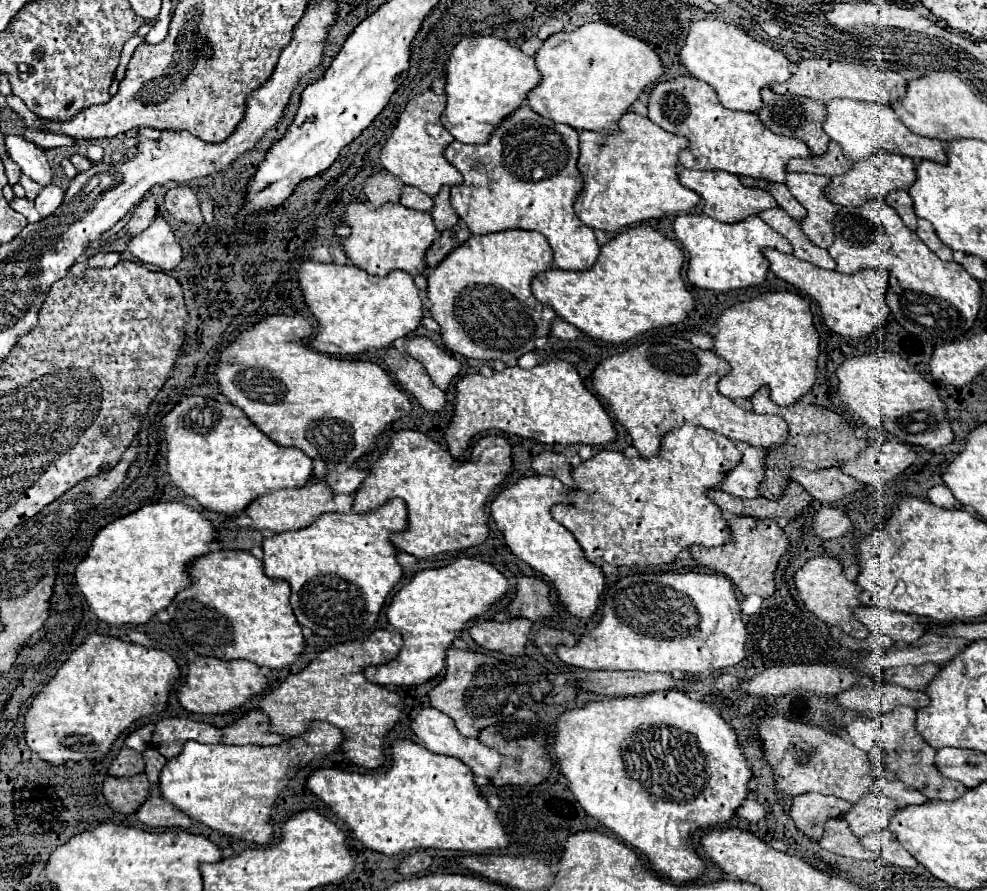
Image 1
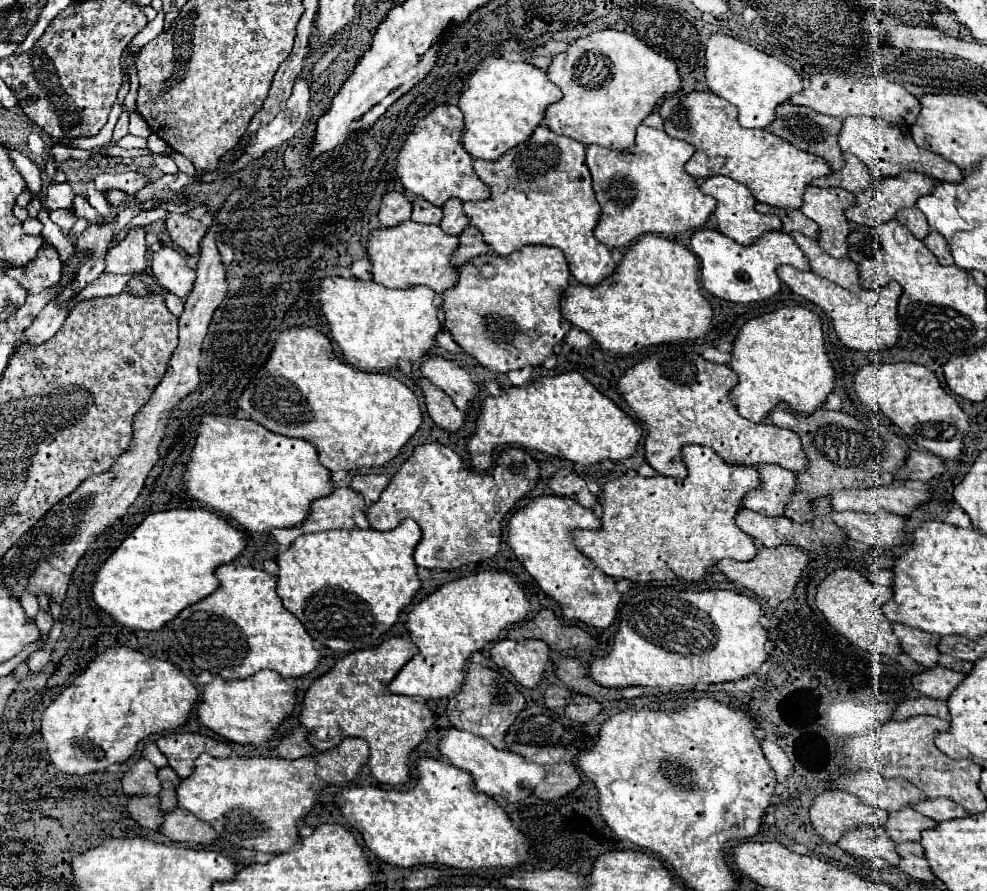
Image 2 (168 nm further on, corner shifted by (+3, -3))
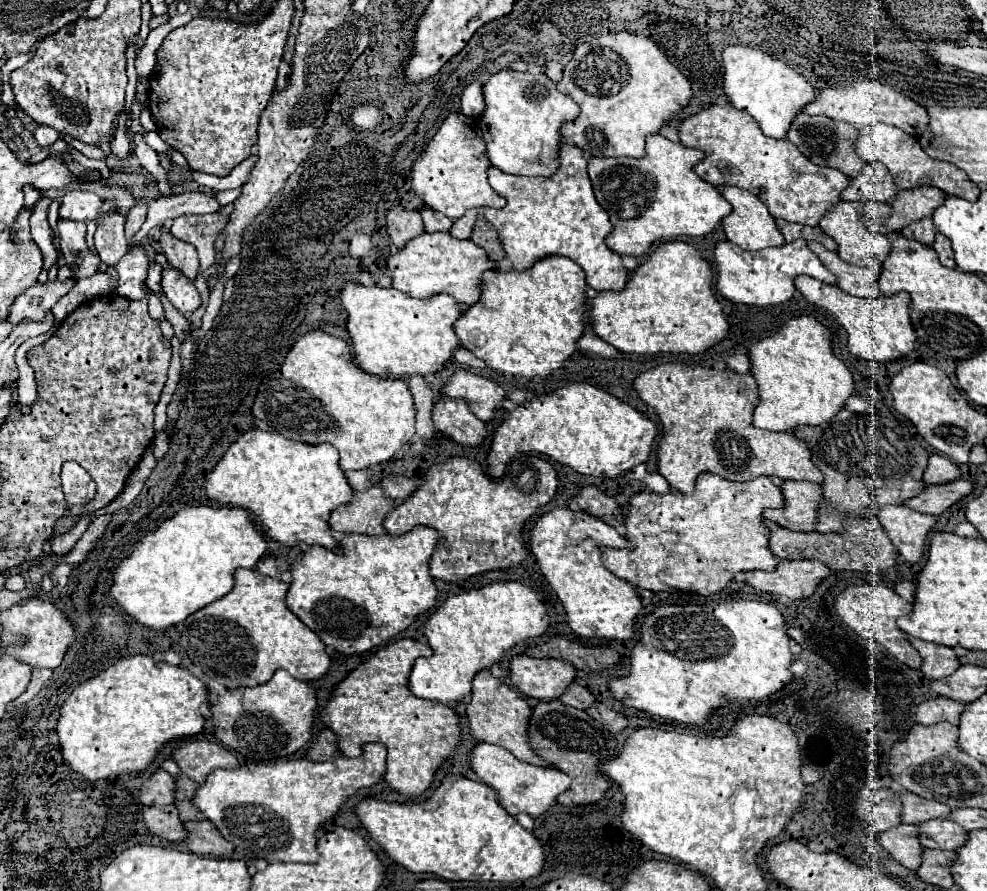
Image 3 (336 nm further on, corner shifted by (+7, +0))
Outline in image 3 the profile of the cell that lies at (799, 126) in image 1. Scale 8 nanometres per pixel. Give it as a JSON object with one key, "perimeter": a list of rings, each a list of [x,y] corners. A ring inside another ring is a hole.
{"perimeter":[[[799,112],[787,130],[787,140],[793,142],[799,148],[799,152],[803,152],[809,160],[813,160],[813,164],[835,168],[849,178],[857,176],[861,166],[865,164],[853,150],[855,138],[857,138],[855,126],[845,124],[845,122],[837,122],[837,120],[825,118],[825,116],[809,116],[805,112]]]}

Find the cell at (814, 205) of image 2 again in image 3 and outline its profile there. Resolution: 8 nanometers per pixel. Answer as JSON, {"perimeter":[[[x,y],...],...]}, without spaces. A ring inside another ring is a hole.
{"perimeter":[[[841,200],[841,202],[833,204],[833,208],[827,210],[827,214],[819,220],[819,226],[825,234],[829,234],[837,242],[837,256],[841,260],[845,260],[849,264],[857,264],[857,266],[869,266],[873,262],[883,262],[891,248],[891,242],[887,236],[869,232],[869,228],[865,228],[865,220],[873,220],[873,218],[881,218],[881,216],[883,218],[889,216],[889,204]]]}

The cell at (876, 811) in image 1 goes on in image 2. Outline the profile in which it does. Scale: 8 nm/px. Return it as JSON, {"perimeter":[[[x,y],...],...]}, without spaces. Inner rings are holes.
{"perimeter":[[[903,809],[897,813],[889,813],[889,821],[887,821],[887,835],[895,841],[895,843],[903,843],[903,841],[921,841],[921,833],[927,829],[937,827],[937,821],[921,815],[915,809]]]}

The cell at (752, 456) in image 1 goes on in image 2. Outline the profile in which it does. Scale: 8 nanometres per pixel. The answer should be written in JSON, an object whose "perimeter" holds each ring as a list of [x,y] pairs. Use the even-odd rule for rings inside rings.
{"perimeter":[[[759,465],[761,489],[745,495],[745,507],[767,517],[783,517],[785,507],[795,493],[797,477],[777,465]]]}

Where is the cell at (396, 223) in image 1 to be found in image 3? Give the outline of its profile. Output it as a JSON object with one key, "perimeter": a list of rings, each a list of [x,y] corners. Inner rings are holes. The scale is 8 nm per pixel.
{"perimeter":[[[423,232],[417,238],[409,240],[409,244],[405,244],[403,248],[399,248],[395,254],[389,254],[387,258],[387,268],[391,272],[391,286],[395,290],[401,290],[413,298],[429,298],[431,294],[449,294],[455,300],[459,300],[461,304],[475,304],[475,300],[479,300],[479,280],[481,274],[485,272],[485,268],[495,268],[495,264],[487,258],[485,250],[477,248],[471,240],[457,240],[453,238],[449,232]]]}

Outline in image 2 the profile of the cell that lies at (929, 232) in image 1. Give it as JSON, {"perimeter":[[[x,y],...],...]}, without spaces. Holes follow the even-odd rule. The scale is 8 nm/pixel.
{"perimeter":[[[931,231],[923,243],[935,253],[935,257],[937,257],[937,261],[939,261],[941,265],[953,265],[951,249],[949,249],[949,245],[945,243],[945,237],[943,237],[943,235],[939,235],[937,231]]]}

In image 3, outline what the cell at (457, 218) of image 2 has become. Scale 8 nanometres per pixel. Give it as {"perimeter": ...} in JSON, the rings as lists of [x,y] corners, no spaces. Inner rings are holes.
{"perimeter":[[[477,208],[467,210],[461,218],[453,220],[453,226],[451,226],[449,232],[451,232],[455,238],[469,238],[471,228],[473,228],[473,222],[477,220],[477,216],[479,216],[479,210],[477,210]]]}

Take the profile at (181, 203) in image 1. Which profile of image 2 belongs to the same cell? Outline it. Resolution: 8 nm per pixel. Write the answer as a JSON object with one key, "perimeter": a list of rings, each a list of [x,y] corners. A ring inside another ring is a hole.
{"perimeter":[[[169,213],[165,225],[167,225],[167,233],[171,241],[179,249],[183,249],[189,257],[195,257],[199,253],[199,241],[203,239],[207,231],[207,227],[203,227],[201,221],[195,221],[189,215]]]}

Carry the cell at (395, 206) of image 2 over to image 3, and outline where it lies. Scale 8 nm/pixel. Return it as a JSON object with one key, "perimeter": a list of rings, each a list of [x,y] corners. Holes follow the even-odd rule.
{"perimeter":[[[395,206],[385,216],[385,230],[395,246],[405,246],[407,240],[423,232],[423,220],[417,210],[405,210]]]}

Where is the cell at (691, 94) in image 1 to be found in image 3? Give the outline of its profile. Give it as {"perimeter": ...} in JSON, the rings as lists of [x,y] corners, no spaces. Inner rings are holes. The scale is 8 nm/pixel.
{"perimeter":[[[731,104],[705,106],[683,118],[677,130],[683,146],[705,152],[705,158],[693,166],[697,176],[713,186],[731,184],[749,190],[763,200],[775,218],[817,226],[827,208],[841,200],[839,194],[849,184],[849,178],[835,168],[817,166],[807,160],[793,142],[765,136],[749,114],[733,108]]]}

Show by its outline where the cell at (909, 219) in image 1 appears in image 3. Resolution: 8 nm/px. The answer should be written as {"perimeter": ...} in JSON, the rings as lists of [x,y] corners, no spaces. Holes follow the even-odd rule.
{"perimeter":[[[921,218],[921,220],[915,220],[907,226],[903,226],[901,234],[905,234],[905,238],[913,238],[921,244],[931,246],[935,240],[935,226],[933,226],[931,218]]]}

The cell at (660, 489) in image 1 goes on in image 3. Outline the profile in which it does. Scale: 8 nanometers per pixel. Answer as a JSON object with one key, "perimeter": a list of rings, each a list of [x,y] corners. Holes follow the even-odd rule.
{"perimeter":[[[701,472],[697,476],[693,492],[637,492],[629,496],[627,516],[623,518],[623,524],[627,528],[625,540],[631,544],[631,548],[601,548],[603,566],[633,586],[649,588],[653,592],[683,590],[711,596],[725,588],[733,574],[741,570],[775,568],[777,560],[767,546],[767,530],[761,524],[761,514],[765,508],[783,508],[781,490],[769,476],[755,476],[749,482],[731,482],[713,472]]]}

